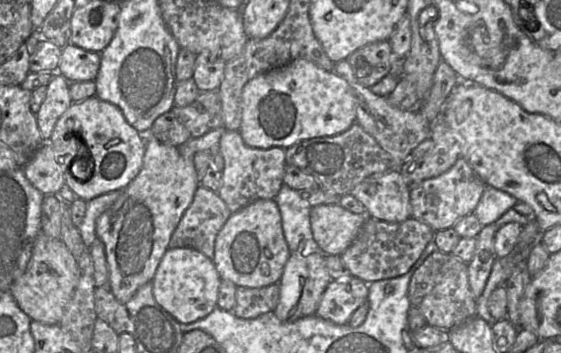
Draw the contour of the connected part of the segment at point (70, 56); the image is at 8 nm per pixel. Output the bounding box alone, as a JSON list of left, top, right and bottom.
[57,43,101,83]

